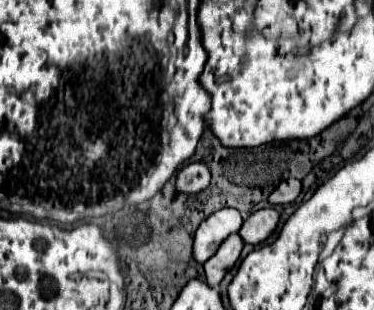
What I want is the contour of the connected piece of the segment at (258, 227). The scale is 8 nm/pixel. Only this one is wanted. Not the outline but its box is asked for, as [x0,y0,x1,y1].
[238,208,280,244]

